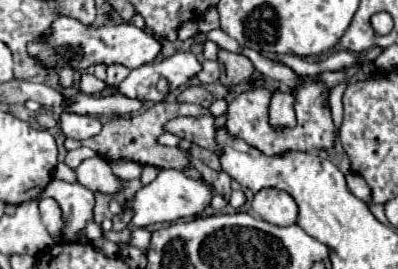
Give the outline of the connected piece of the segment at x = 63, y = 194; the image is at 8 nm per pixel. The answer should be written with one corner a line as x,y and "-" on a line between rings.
54,178
42,196
50,196
60,204
64,212
66,240
74,240
76,232
84,230
88,220
94,216
94,192
84,188
80,182
64,182

